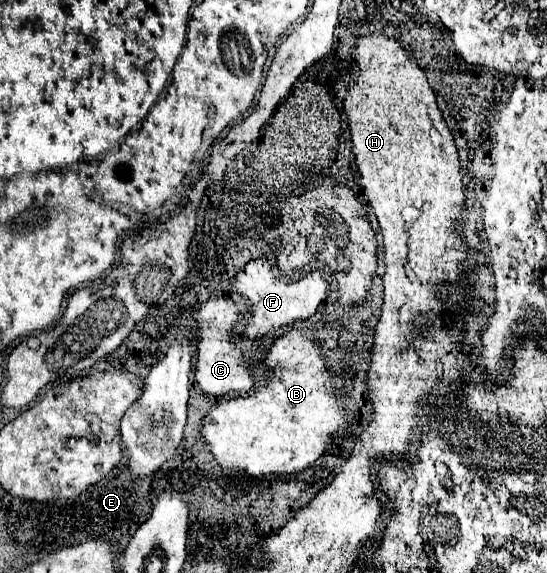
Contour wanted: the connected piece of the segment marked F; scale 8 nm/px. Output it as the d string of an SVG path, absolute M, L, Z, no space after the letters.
M257 258L251 260L243 270L239 270L231 290L241 294L249 302L249 316L243 334L247 338L259 338L289 322L309 318L311 314L315 314L319 304L327 298L329 280L323 270L309 270L299 280L283 278L277 274L275 266L271 266L271 260Z

